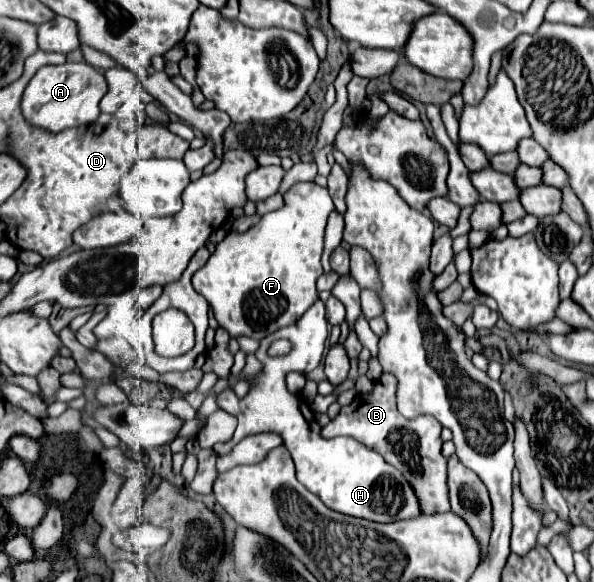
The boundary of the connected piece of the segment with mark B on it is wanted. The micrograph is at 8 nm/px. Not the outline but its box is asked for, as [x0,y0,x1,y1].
[321,373,449,513]

